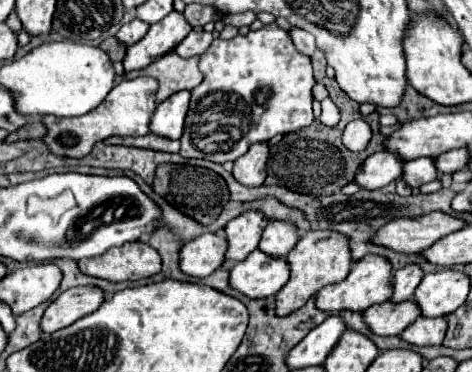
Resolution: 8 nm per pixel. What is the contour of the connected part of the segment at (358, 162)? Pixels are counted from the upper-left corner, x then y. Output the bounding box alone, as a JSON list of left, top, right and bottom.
[264,50,384,196]

